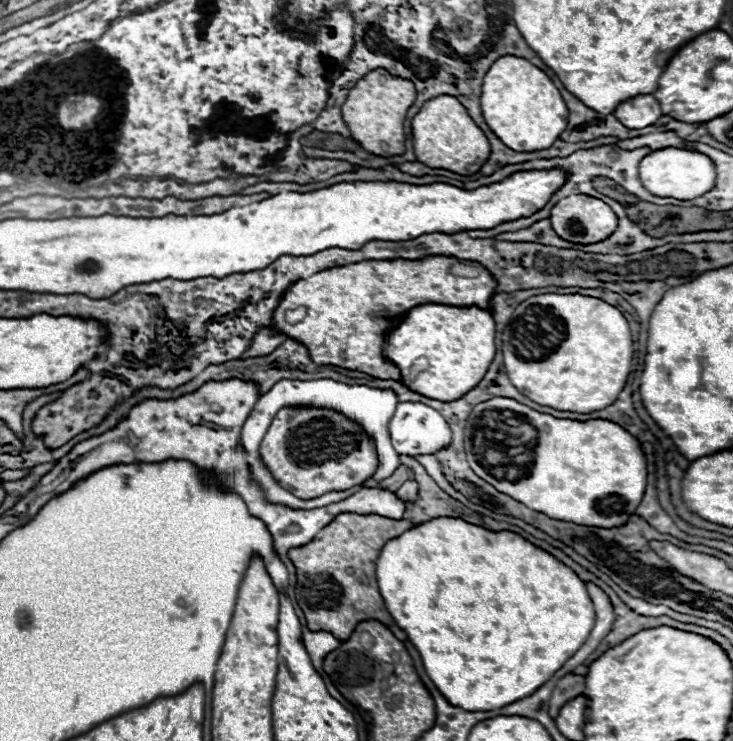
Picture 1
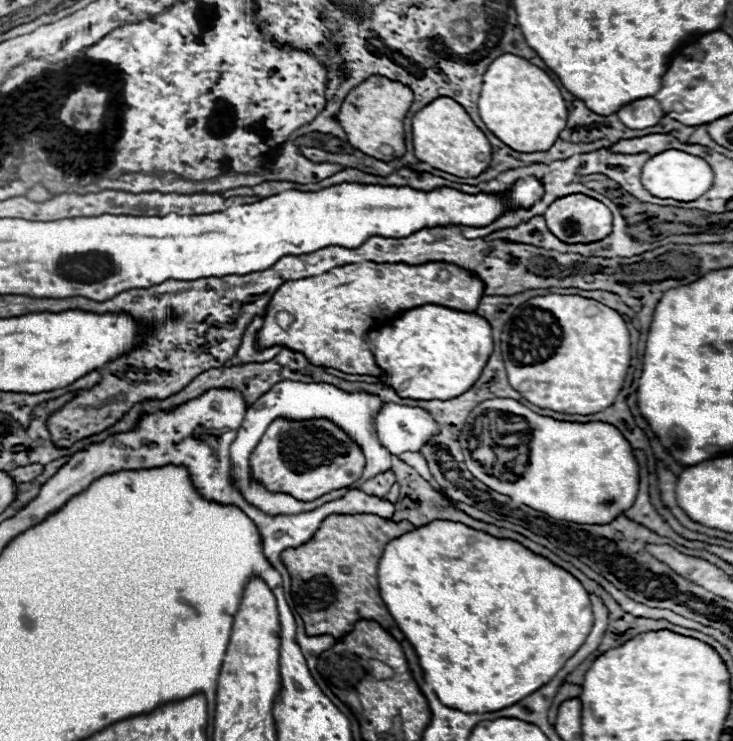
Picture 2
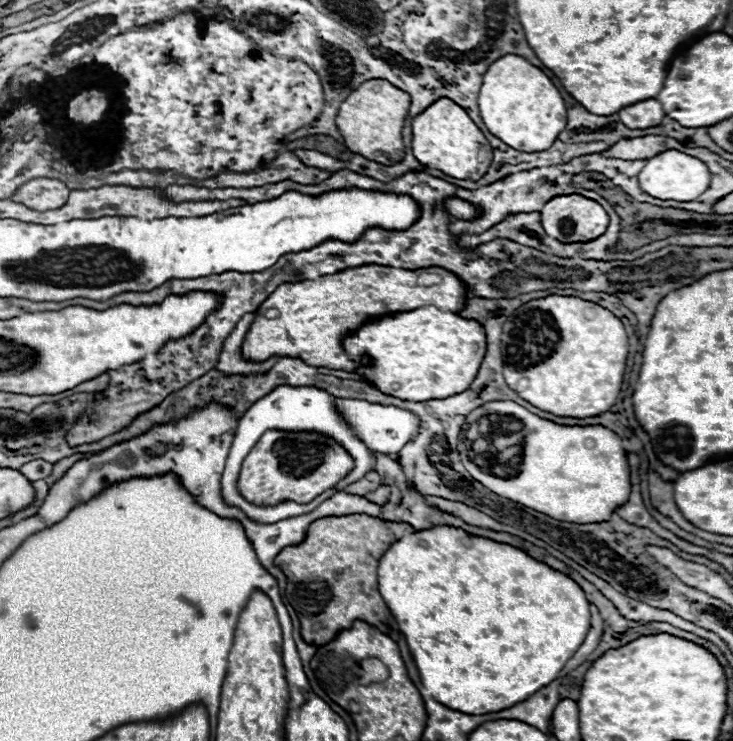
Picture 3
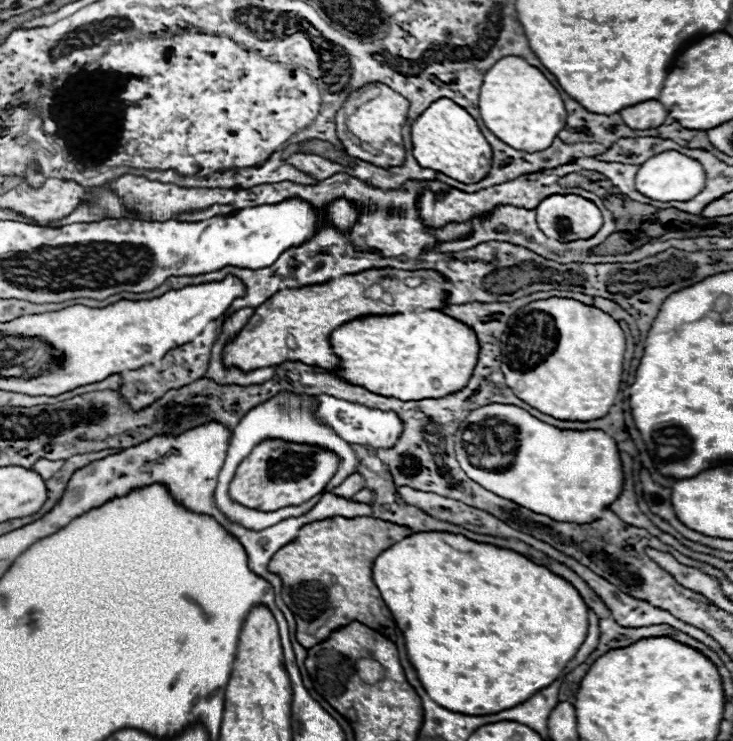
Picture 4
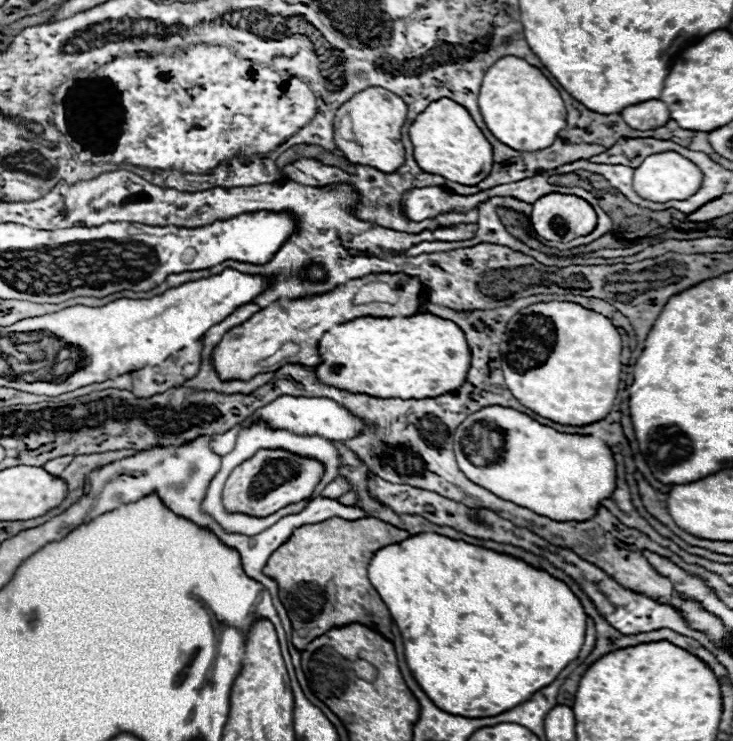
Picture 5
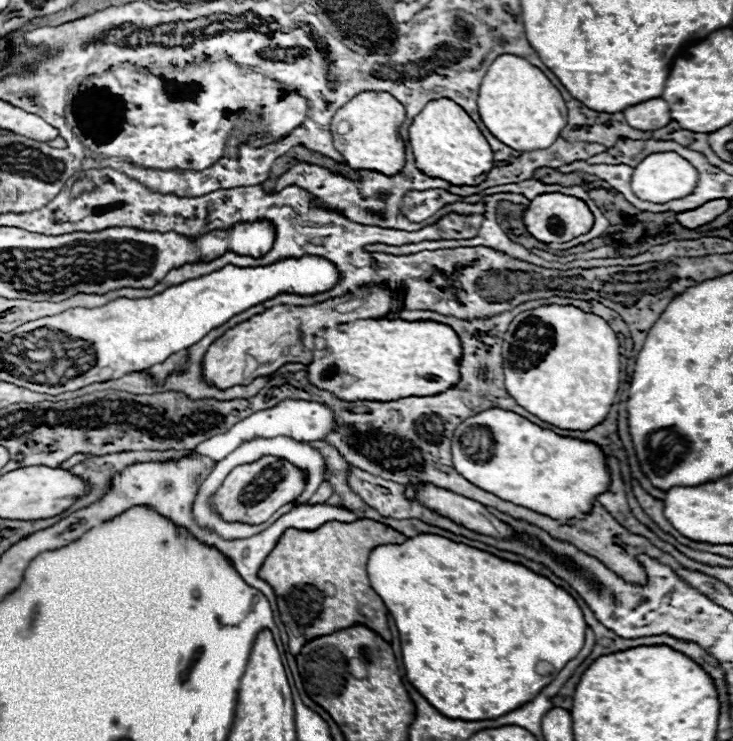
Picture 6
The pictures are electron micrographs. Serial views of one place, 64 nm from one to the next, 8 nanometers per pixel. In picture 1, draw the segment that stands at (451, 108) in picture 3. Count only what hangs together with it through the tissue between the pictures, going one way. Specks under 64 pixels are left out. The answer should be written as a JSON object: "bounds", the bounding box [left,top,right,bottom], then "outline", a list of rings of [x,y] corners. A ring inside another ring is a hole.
{"bounds":[412,96,490,176],"outline":[[[452,96],[432,98],[420,108],[420,112],[412,118],[412,142],[418,162],[430,168],[442,168],[462,176],[478,172],[490,156],[488,138],[470,118],[468,110],[458,102],[458,98]]]}

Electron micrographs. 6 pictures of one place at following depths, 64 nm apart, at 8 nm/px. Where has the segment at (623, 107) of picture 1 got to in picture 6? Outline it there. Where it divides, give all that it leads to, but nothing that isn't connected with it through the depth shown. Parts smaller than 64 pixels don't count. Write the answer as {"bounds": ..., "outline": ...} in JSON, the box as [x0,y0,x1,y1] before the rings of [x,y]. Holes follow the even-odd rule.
{"bounds":[624,98,672,130],"outline":[[[652,98],[648,102],[640,102],[640,106],[624,110],[624,118],[636,130],[658,130],[672,120],[670,108],[662,98]]]}

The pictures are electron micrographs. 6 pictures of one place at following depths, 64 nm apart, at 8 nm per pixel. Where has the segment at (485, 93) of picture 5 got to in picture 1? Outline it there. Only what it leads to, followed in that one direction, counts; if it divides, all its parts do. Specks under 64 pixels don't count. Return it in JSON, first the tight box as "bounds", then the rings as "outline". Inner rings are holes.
{"bounds":[482,56,568,152],"outline":[[[502,56],[492,64],[482,84],[482,116],[490,130],[516,152],[550,148],[568,124],[568,108],[554,82],[534,64],[516,56]]]}

